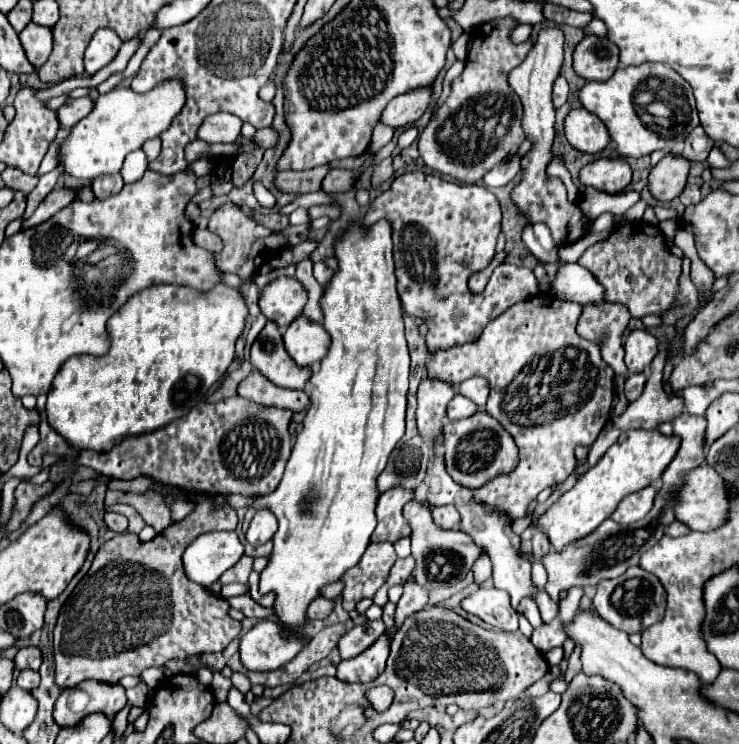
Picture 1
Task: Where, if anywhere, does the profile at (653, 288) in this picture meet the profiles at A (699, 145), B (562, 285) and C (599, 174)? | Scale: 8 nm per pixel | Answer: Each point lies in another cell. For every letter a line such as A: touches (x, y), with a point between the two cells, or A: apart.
A: apart
B: touches (594, 278)
C: apart

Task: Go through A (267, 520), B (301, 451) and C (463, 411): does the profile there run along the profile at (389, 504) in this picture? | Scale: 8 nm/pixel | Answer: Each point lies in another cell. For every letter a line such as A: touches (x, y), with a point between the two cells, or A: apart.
A: apart
B: touches (376, 516)
C: apart

